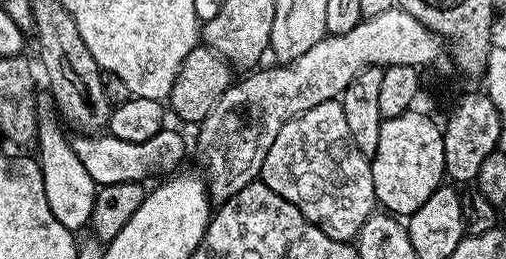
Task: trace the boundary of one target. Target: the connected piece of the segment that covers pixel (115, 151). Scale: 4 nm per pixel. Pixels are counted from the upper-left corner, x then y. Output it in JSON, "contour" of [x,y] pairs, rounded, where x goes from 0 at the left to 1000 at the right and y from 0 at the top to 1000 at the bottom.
{"contour":[[[324,486],[292,548],[245,548],[215,517],[154,517],[142,552],[158,622],[194,718],[229,703],[281,703],[287,680],[328,687],[350,668],[368,618],[368,541],[338,486]]]}

